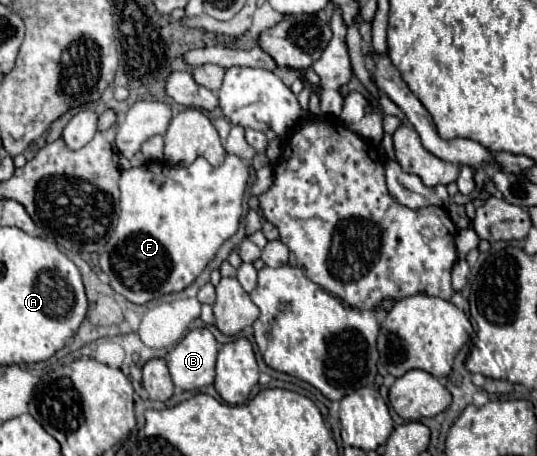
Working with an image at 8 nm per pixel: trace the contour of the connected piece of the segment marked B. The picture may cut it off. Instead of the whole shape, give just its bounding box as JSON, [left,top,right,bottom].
[168,328,218,390]

